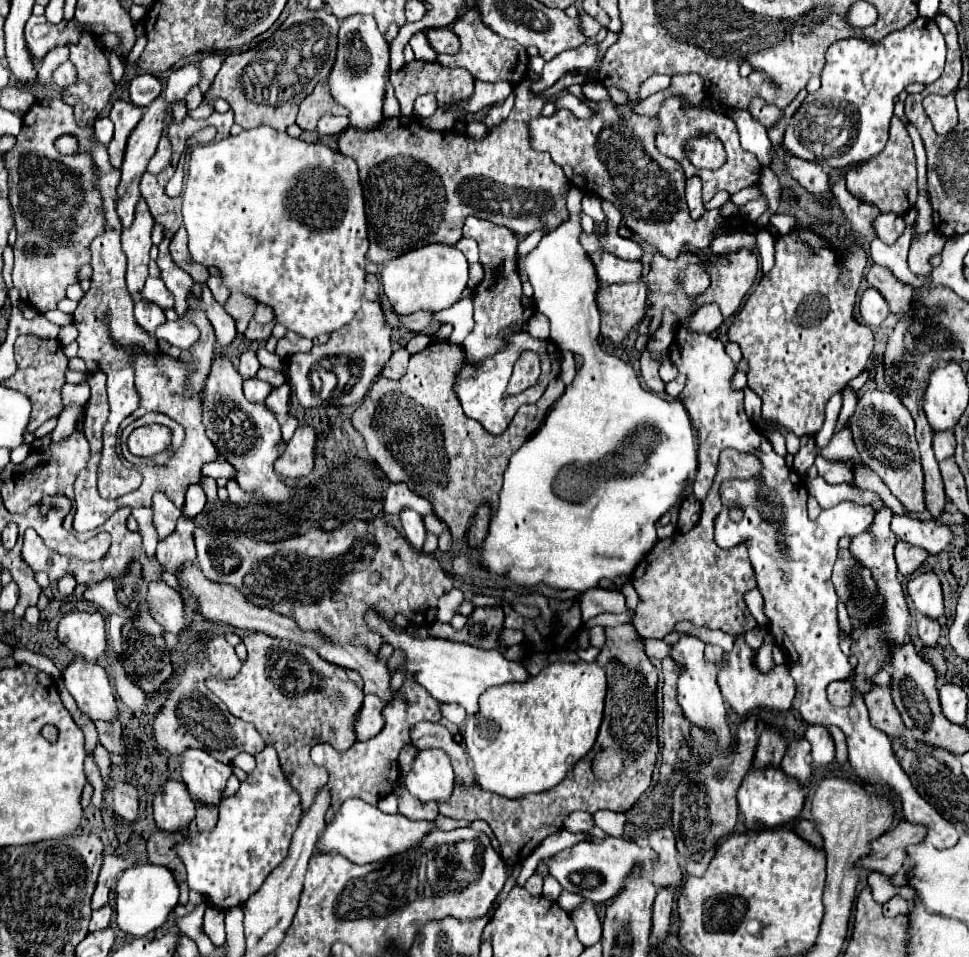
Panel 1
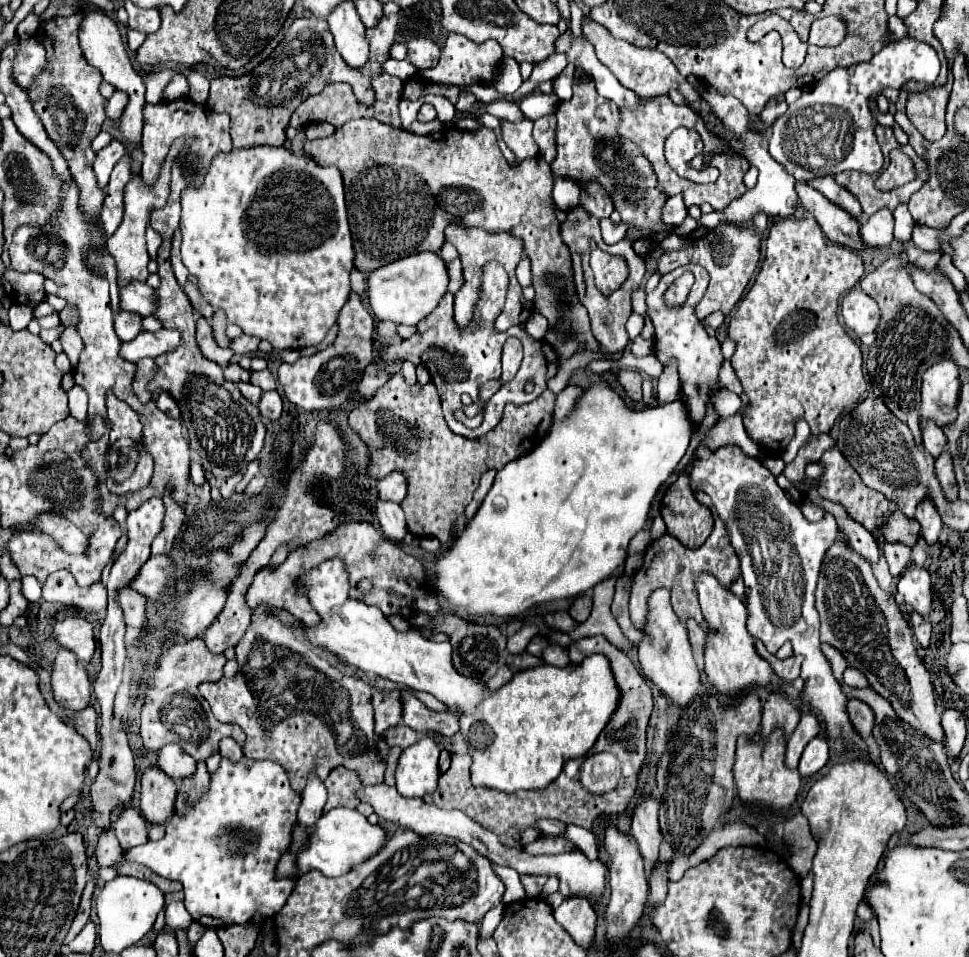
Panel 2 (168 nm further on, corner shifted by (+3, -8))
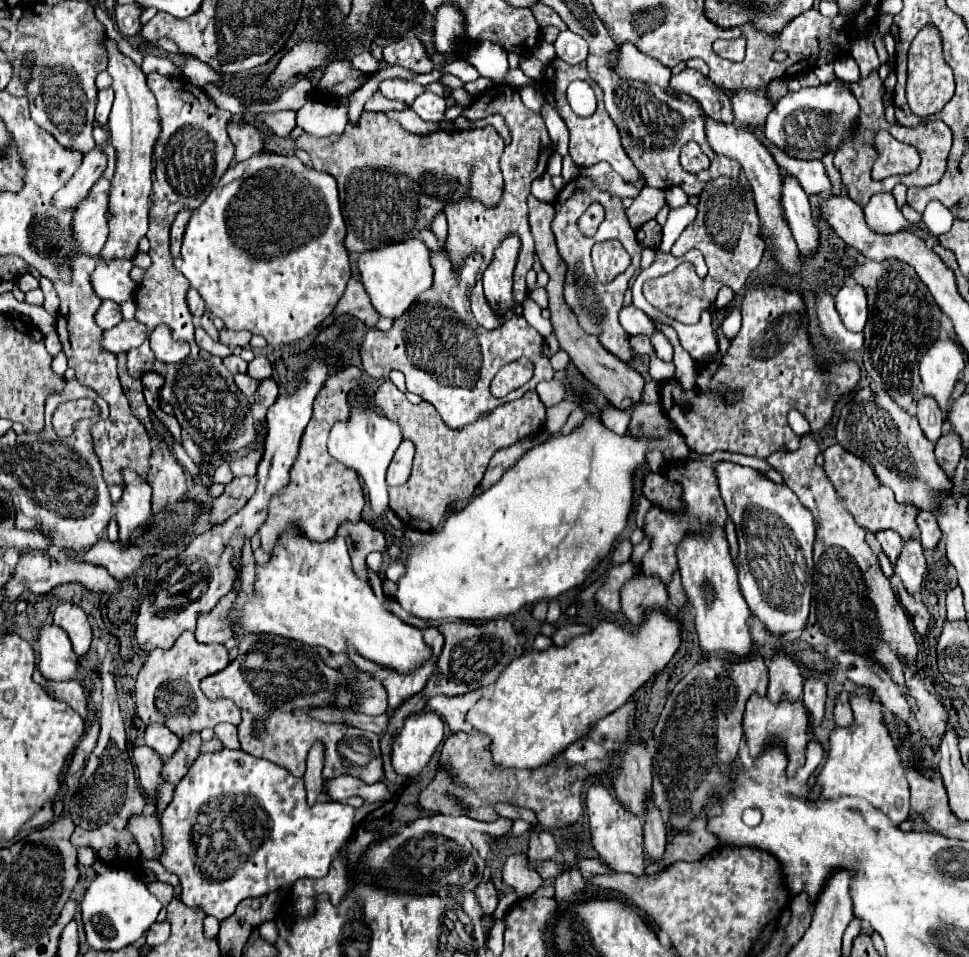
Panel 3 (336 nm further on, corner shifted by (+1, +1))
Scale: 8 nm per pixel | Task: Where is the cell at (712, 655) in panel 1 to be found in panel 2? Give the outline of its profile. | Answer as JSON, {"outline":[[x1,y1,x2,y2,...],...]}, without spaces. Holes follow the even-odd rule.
{"outline":[[686,620,686,630,688,630,688,638,690,638,690,646,694,650,694,654,700,658,704,644,706,644,706,632,694,622,694,620]]}

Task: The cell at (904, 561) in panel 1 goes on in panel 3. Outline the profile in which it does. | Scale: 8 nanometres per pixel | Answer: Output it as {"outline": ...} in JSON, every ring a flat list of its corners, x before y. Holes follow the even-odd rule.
{"outline":[[880,531,880,533,876,533,876,539,882,545,882,551,888,555,888,559,894,563,896,557,900,557,900,549,904,545,902,537,892,531]]}

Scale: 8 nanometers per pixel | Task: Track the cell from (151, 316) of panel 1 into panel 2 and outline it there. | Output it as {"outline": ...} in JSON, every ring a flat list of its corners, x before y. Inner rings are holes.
{"outline":[[120,312,116,318,114,318,114,332,116,336,126,342,130,338,134,338,134,334,138,334,140,330,140,316,138,314,126,314,126,312]]}

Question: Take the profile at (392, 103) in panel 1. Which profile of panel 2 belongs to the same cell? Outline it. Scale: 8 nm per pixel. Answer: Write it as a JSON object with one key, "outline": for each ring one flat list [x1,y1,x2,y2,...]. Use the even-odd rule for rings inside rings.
{"outline":[[386,2,380,22,374,28,366,28,366,38,370,42,370,58,362,66,362,70,350,68,342,60,342,56,334,46,332,34,326,26,326,20,314,16,298,18,288,28,288,42,282,42,274,50,274,56,270,56,266,62,260,64,260,74,258,70,254,70,240,78,228,78,228,76,214,78,210,86,208,106,214,112,226,112,230,116,230,136,234,148,282,146,286,138,284,130,288,128,292,112,304,98,318,94,330,82,350,84,354,88,356,98,362,100,362,104,370,106,374,102,370,76,380,74,380,64,388,60,388,50,398,32,398,18,400,18,400,6,394,2],[354,82,358,82,358,86,354,86]]}

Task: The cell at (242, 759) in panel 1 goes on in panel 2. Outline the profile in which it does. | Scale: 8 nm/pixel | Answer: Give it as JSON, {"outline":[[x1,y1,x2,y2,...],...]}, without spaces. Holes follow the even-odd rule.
{"outline":[[222,738,220,740,220,756,226,756,226,758,238,762,238,758,242,758,242,748,232,738]]}

